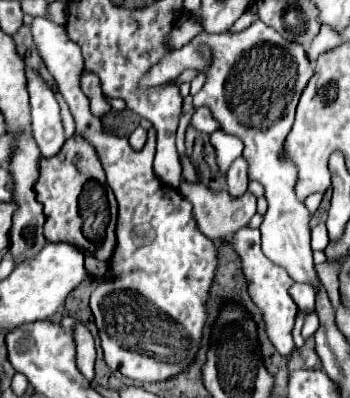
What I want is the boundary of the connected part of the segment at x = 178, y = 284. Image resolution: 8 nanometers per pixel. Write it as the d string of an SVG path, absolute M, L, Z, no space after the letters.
M34 18L30 24L34 46L50 74L54 76L66 104L76 122L76 136L84 138L98 154L102 168L106 172L106 182L112 188L118 200L118 248L110 262L110 272L104 282L100 282L90 296L90 310L94 314L94 322L100 336L100 346L104 352L104 362L112 372L120 372L122 376L138 382L164 382L180 372L184 372L196 358L202 340L202 328L208 318L208 296L214 284L214 274L218 266L218 250L214 242L204 236L194 220L192 204L180 194L180 190L164 184L152 170L154 150L156 150L156 130L154 126L148 130L148 140L142 150L132 150L128 138L110 136L100 126L100 118L90 112L90 100L80 90L80 74L84 72L84 60L80 46L72 42L64 30L64 26L46 20Z

